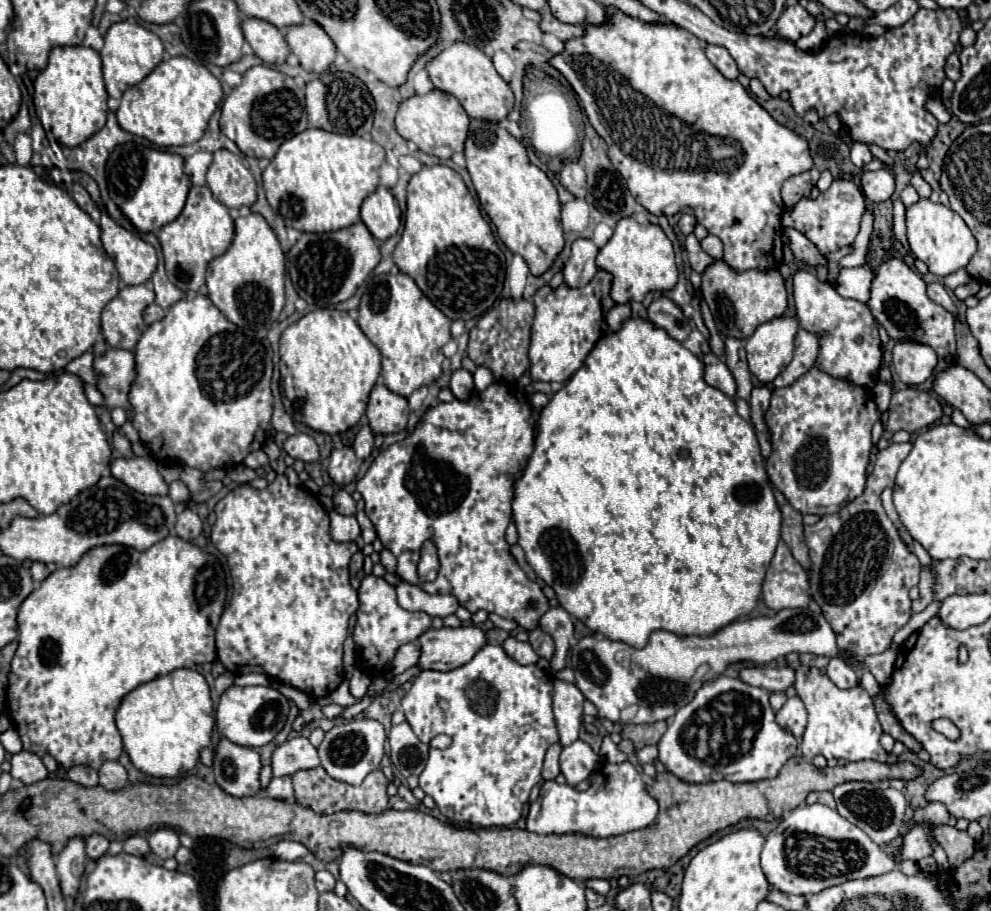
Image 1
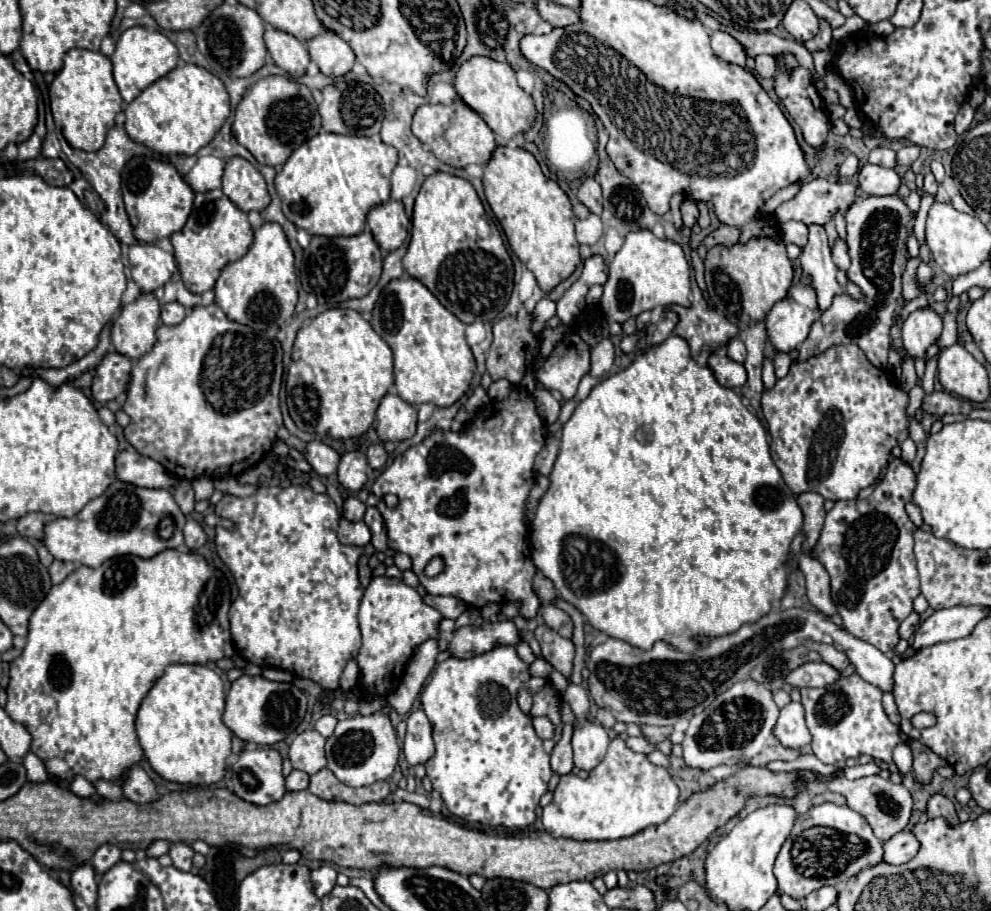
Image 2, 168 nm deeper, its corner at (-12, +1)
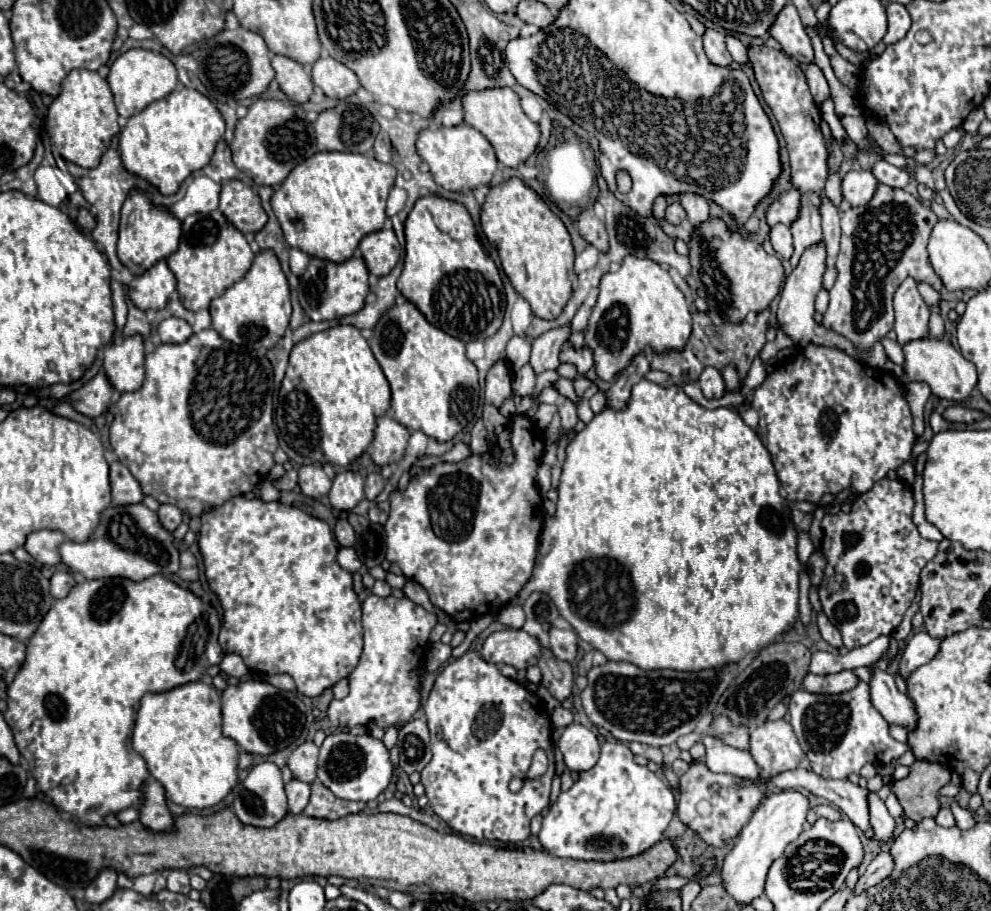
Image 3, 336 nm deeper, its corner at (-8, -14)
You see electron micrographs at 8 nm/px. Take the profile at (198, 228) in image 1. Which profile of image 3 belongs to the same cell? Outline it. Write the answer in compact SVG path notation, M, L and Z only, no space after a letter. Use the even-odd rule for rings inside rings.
M215 209L207 215L189 215L183 221L183 235L179 249L167 257L169 269L177 277L177 291L181 303L189 311L207 309L211 299L219 297L227 287L237 283L251 267L253 251L245 239L245 235L233 227L225 215Z

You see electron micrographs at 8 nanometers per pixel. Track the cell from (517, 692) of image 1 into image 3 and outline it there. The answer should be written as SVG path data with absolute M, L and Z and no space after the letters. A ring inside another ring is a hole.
M475 651L465 653L463 657L449 661L445 669L437 675L435 685L429 693L429 699L423 707L425 719L431 733L431 763L421 771L421 783L425 795L429 797L431 809L457 833L469 835L473 839L519 843L529 839L529 823L541 813L549 803L551 779L555 775L553 743L551 743L551 717L545 709L545 703L525 689L521 683L501 675L497 665L485 663L477 657ZM537 749L545 749L549 757L549 769L539 779L527 779L527 769L531 757ZM521 777L523 789L519 793L509 791L509 781Z

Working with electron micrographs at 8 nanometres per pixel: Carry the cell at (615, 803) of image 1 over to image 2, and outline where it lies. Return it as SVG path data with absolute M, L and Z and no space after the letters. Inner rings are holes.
M615 736L609 742L603 762L595 766L585 780L573 772L561 776L559 786L553 792L551 804L543 808L541 820L545 830L557 838L561 836L561 838L573 838L573 840L619 840L619 838L633 836L649 826L663 824L677 810L677 806L679 806L679 788L671 778L671 774L665 768L651 764L647 754L639 754L627 748L623 736Z

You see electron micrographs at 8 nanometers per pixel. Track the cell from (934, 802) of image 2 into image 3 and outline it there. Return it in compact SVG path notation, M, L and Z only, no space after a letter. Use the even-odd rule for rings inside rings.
M915 761L909 777L891 785L891 791L897 795L905 817L915 823L925 817L937 817L939 813L939 789L951 783L951 771L939 763Z

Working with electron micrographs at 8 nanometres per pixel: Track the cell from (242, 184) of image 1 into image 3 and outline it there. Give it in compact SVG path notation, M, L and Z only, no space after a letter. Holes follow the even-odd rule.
M227 181L221 185L219 209L241 233L257 233L267 223L267 213L261 207L259 195L241 181Z

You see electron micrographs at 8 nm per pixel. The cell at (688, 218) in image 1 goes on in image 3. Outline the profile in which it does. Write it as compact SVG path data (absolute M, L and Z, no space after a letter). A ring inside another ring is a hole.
M673 203L667 207L667 215L665 219L671 223L671 225L681 225L685 221L685 209L681 207L681 203Z

